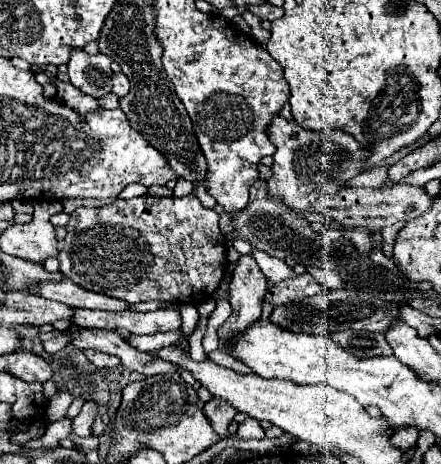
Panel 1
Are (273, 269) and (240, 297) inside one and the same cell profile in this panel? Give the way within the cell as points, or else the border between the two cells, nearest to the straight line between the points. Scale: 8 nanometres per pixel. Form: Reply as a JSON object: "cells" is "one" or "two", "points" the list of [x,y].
{"cells":"two","points":[[251,254],[262,268],[269,284]]}

